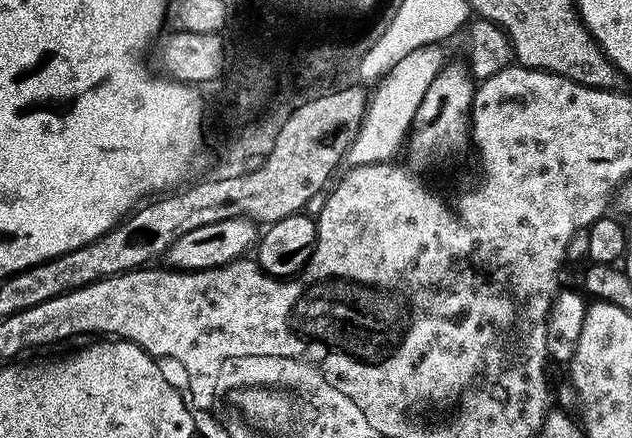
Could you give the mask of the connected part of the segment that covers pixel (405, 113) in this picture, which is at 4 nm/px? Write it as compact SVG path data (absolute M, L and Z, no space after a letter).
M441 43L420 46L407 54L396 66L389 70L385 77L377 81L366 108L359 133L350 144L348 160L351 165L381 164L395 159L398 147L407 143L414 126L416 110L420 110L420 102L424 102L424 94L428 94L428 86L438 76L438 71L447 63L448 57L442 53Z

